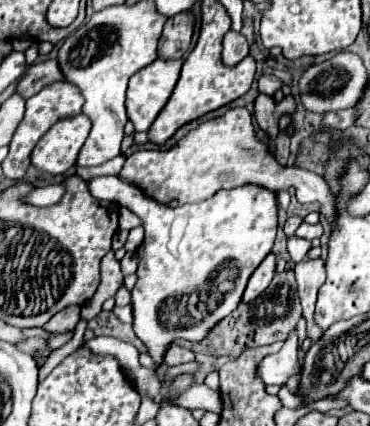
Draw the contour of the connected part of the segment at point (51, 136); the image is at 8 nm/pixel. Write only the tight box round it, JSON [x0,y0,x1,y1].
[32,115,90,175]

